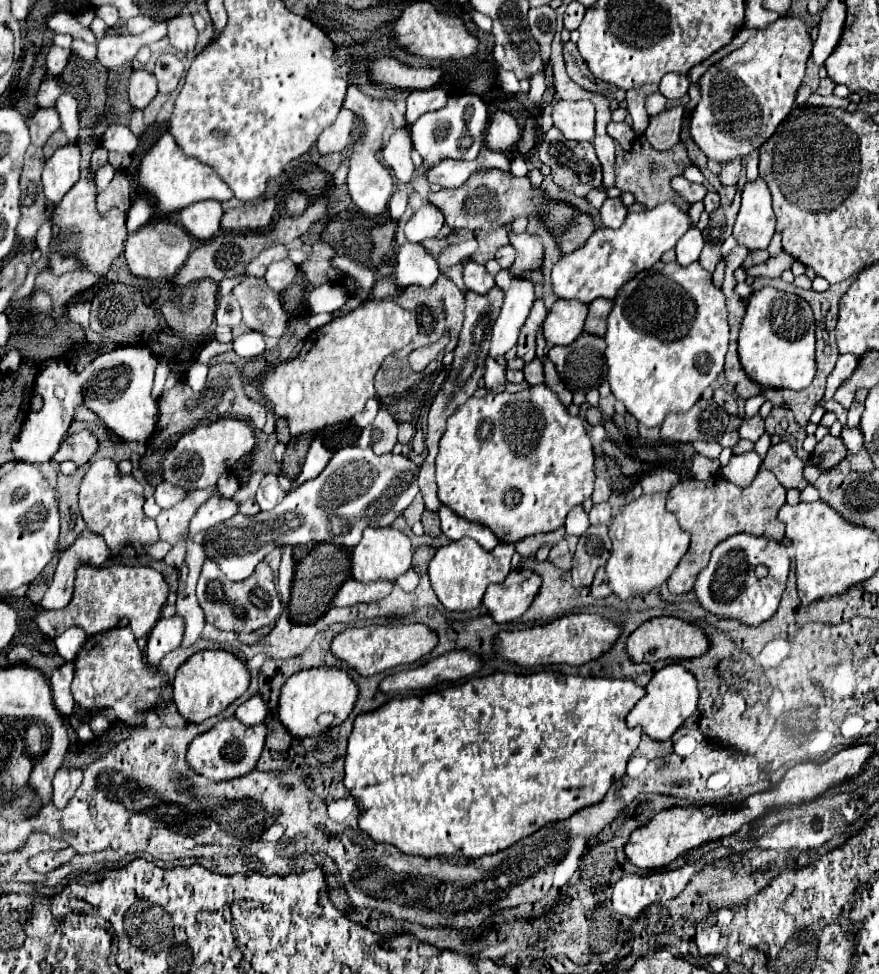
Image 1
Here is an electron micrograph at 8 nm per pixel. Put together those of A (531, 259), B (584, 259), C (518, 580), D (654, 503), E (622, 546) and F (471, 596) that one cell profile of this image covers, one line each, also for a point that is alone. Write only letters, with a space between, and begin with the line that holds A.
A
B
C
D E
F

